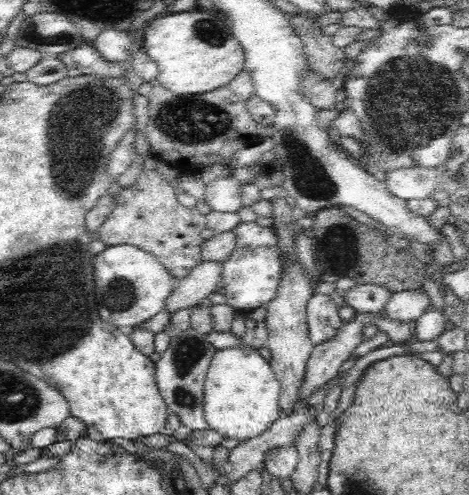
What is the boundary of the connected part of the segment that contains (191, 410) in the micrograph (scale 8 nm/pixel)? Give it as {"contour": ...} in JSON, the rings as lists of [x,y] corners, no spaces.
{"contour":[[[190,327],[176,336],[168,349],[161,354],[160,360],[155,362],[155,377],[160,394],[164,397],[170,413],[178,415],[182,426],[191,430],[209,428],[205,421],[203,409],[203,386],[208,374],[208,368],[214,359],[217,349],[212,347],[205,334]]]}

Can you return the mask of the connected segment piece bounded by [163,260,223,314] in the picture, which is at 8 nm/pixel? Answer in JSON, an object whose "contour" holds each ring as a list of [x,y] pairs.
{"contour":[[[202,260],[166,299],[164,311],[170,314],[183,308],[194,307],[198,301],[215,292],[222,283],[223,264]]]}

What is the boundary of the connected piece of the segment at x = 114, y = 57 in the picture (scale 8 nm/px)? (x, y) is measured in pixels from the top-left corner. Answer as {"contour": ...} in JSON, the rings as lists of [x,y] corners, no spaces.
{"contour":[[[112,28],[102,30],[91,44],[108,62],[125,65],[124,62],[128,62],[128,58],[130,58],[132,40],[130,40],[127,31]]]}

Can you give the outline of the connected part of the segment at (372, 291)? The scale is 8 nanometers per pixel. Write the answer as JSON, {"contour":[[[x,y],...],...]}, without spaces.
{"contour":[[[356,284],[344,294],[344,300],[347,306],[354,308],[357,312],[379,314],[379,310],[384,308],[392,294],[394,293],[377,285]]]}

